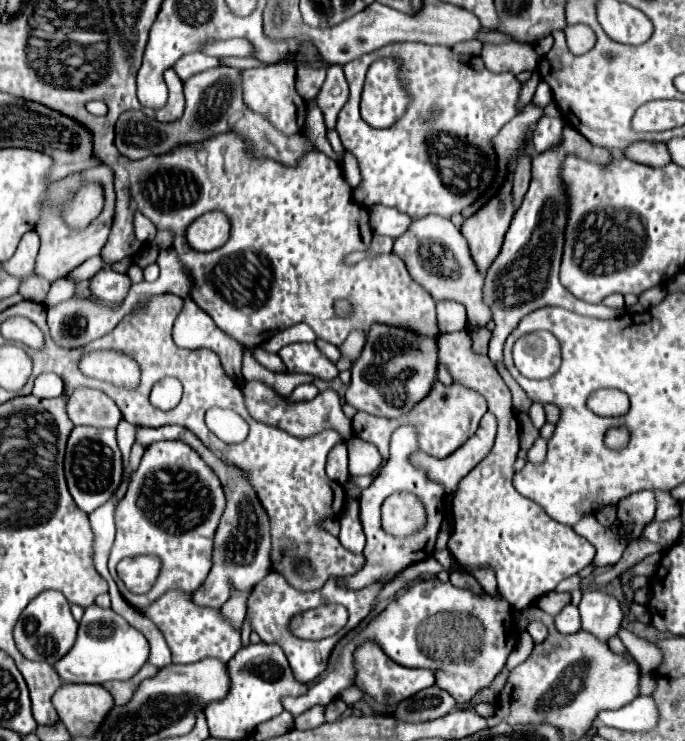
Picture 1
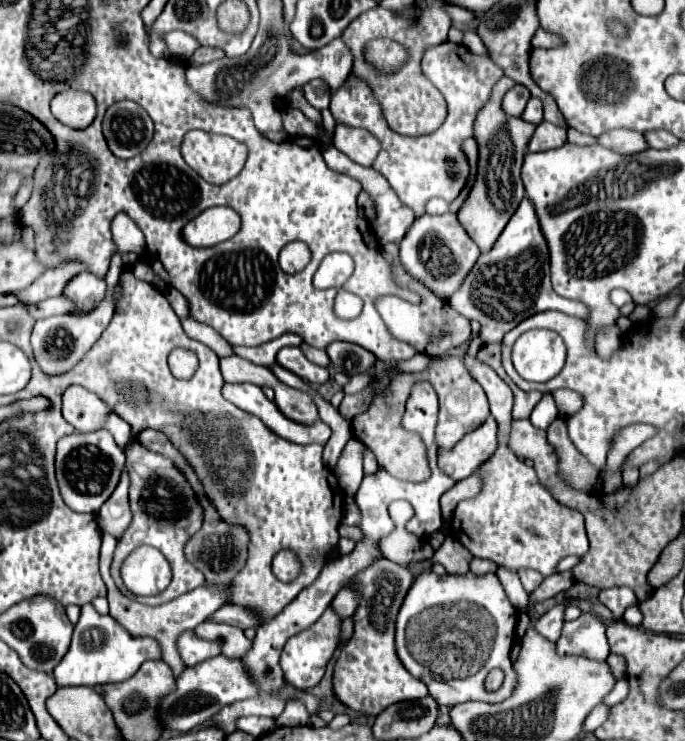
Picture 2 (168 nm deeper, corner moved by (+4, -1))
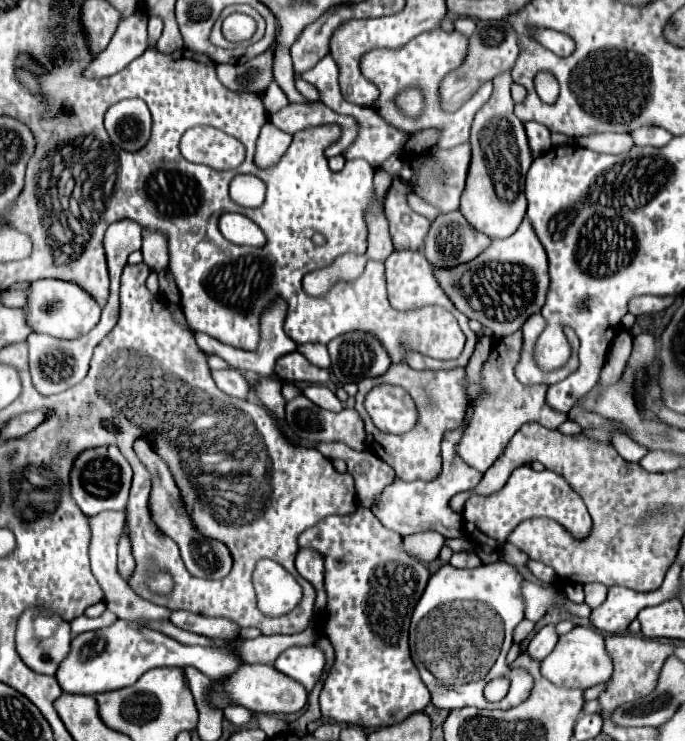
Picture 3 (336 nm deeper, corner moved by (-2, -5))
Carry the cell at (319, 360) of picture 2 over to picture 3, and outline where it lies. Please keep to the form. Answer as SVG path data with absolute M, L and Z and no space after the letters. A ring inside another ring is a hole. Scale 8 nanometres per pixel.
M310 343L310 345L298 345L296 351L302 353L310 363L314 363L314 365L318 365L322 369L330 367L330 355L328 355L326 345L314 345L314 343Z

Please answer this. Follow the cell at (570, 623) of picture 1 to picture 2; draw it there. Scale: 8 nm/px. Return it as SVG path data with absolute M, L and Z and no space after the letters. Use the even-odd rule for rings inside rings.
M560 603L560 605L552 607L548 613L544 613L544 615L536 621L534 629L536 629L540 635L544 635L546 639L558 641L558 637L560 637L560 633L562 633L562 625L564 625L564 609L566 609L566 603Z

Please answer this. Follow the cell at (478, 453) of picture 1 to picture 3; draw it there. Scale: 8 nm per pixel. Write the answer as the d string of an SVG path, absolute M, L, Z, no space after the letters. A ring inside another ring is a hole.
M522 331L512 333L504 339L500 339L500 343L496 343L492 359L486 363L484 373L482 373L484 381L486 381L484 383L486 397L482 397L482 401L478 401L474 417L458 445L458 455L468 465L472 465L474 469L478 469L482 473L494 465L498 455L508 445L510 437L524 423L536 421L548 429L558 429L558 425L564 423L564 413L558 413L556 409L550 409L550 405L546 405L548 385L522 385L514 377L514 365L518 365L520 353L522 353Z

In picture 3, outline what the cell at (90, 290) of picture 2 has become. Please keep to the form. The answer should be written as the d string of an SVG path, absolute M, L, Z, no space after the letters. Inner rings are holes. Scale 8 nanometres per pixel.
M38 279L32 281L26 295L26 305L22 307L26 313L26 321L30 321L30 329L34 333L46 333L58 339L74 339L86 335L100 321L98 303L78 285L58 279Z

